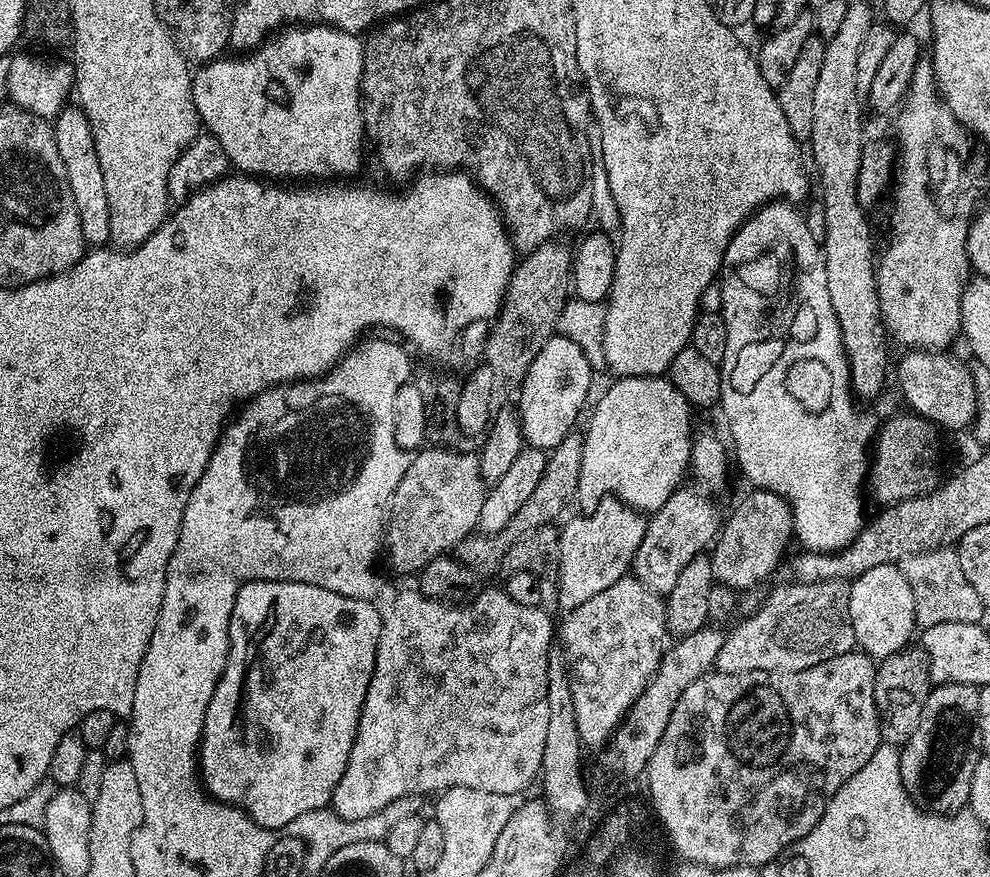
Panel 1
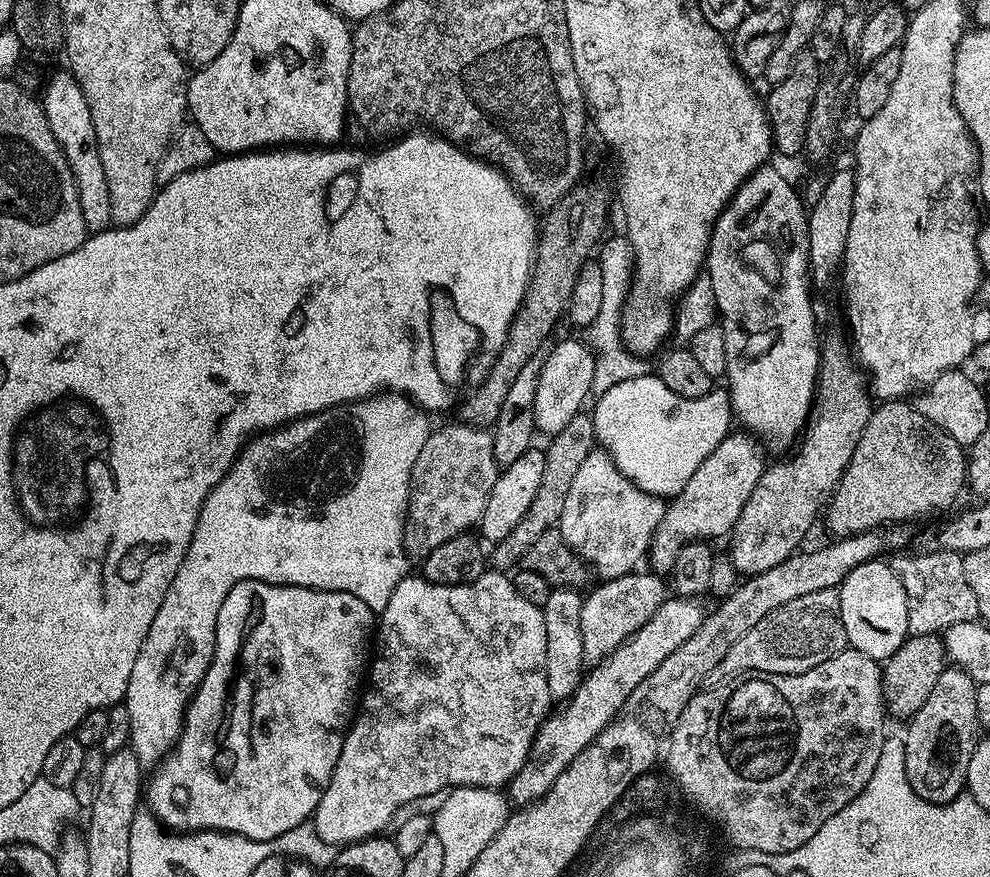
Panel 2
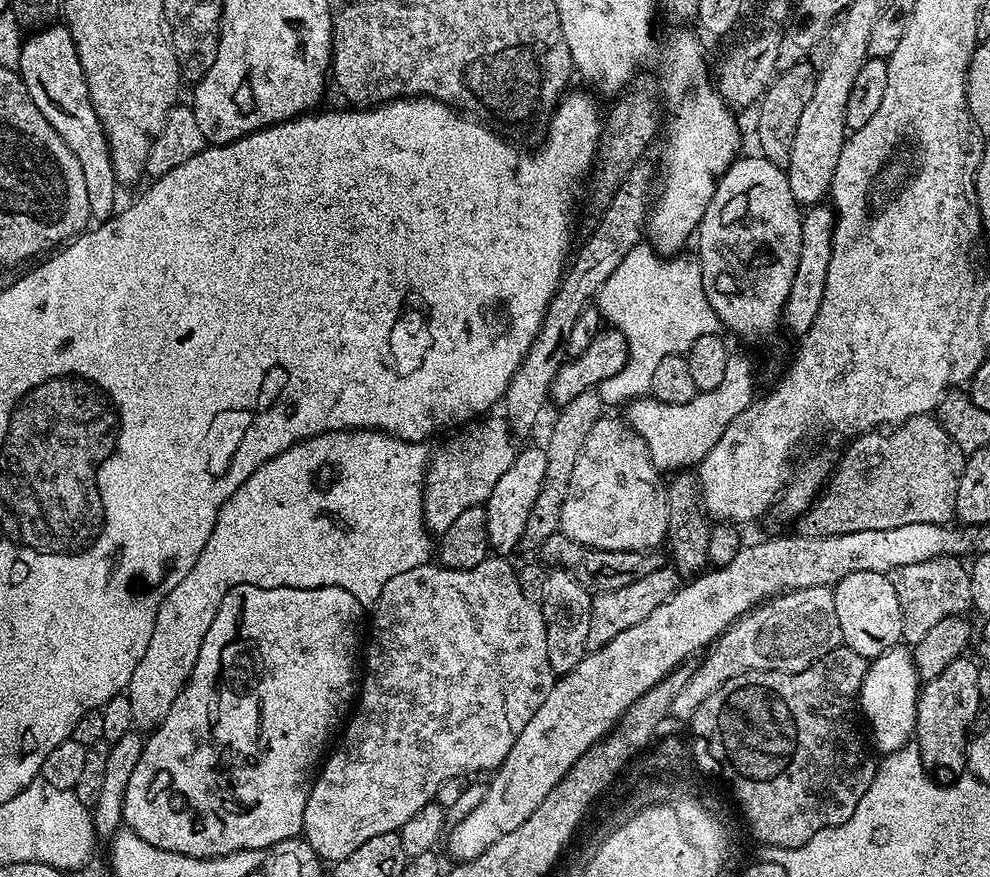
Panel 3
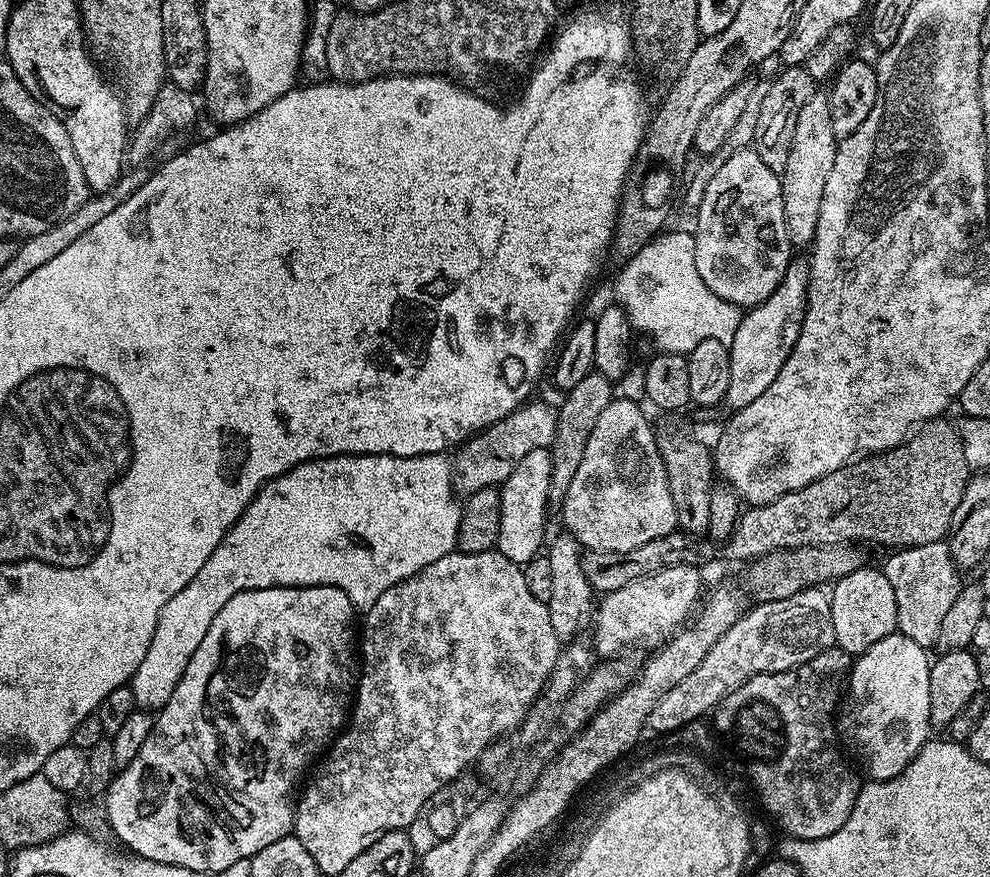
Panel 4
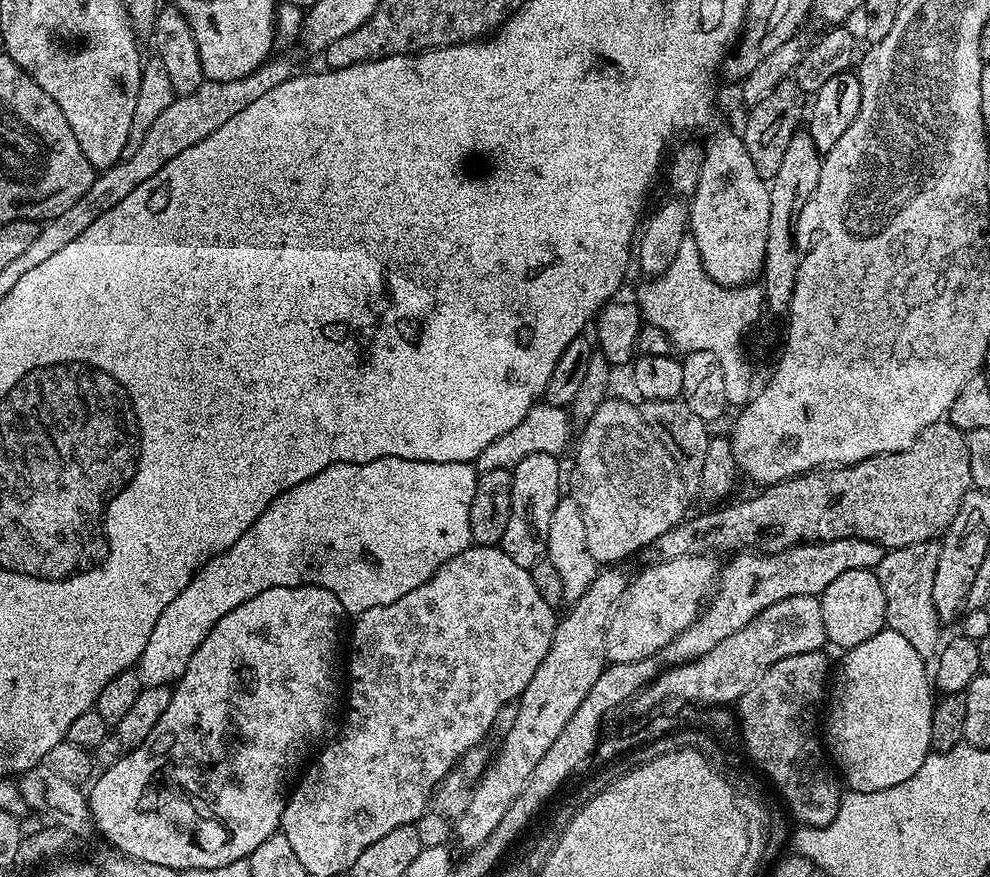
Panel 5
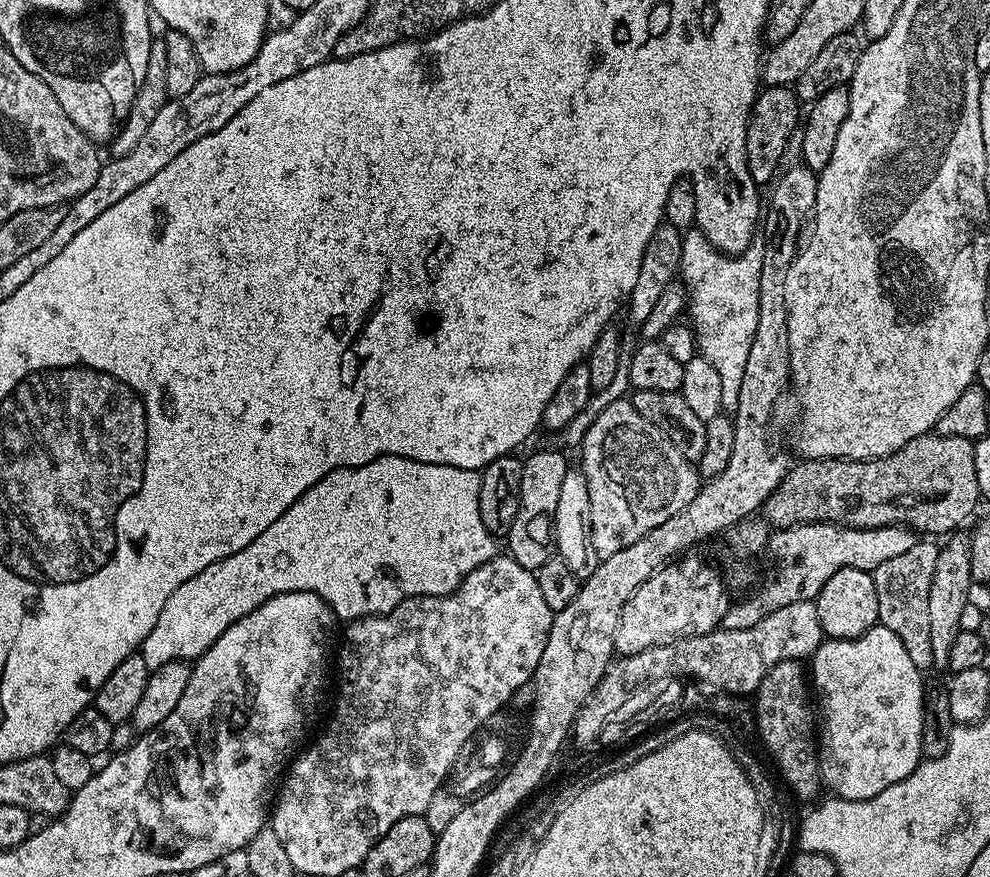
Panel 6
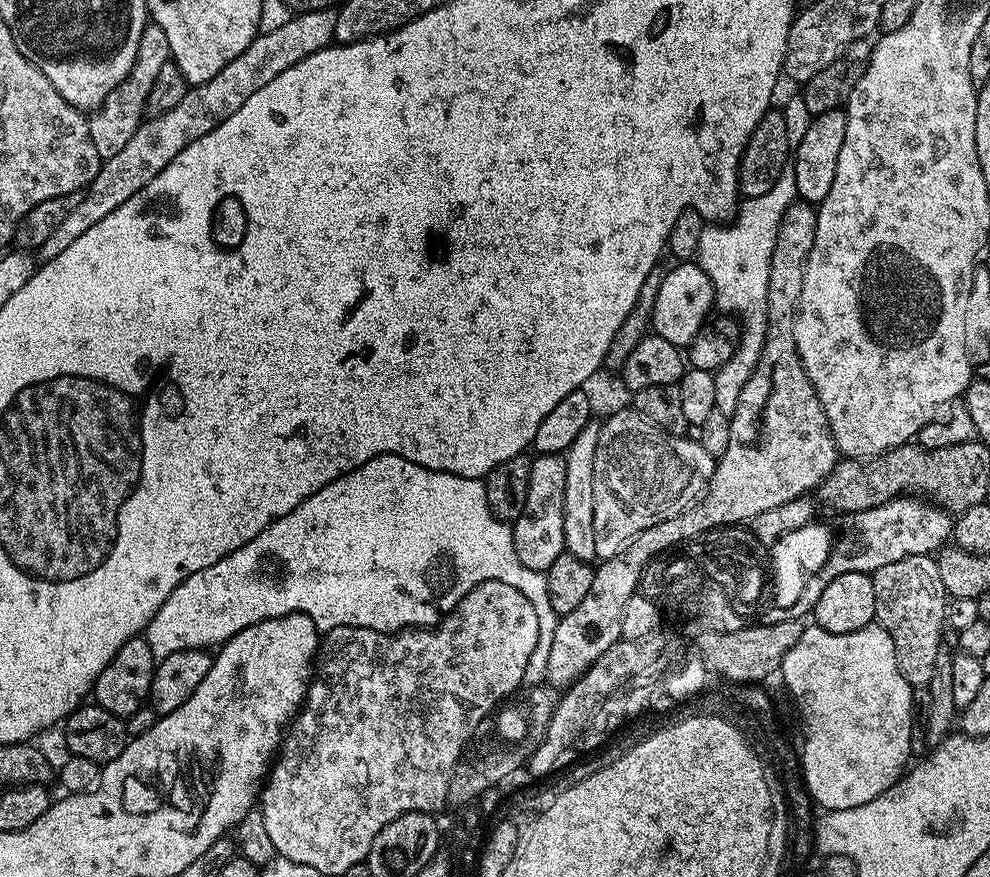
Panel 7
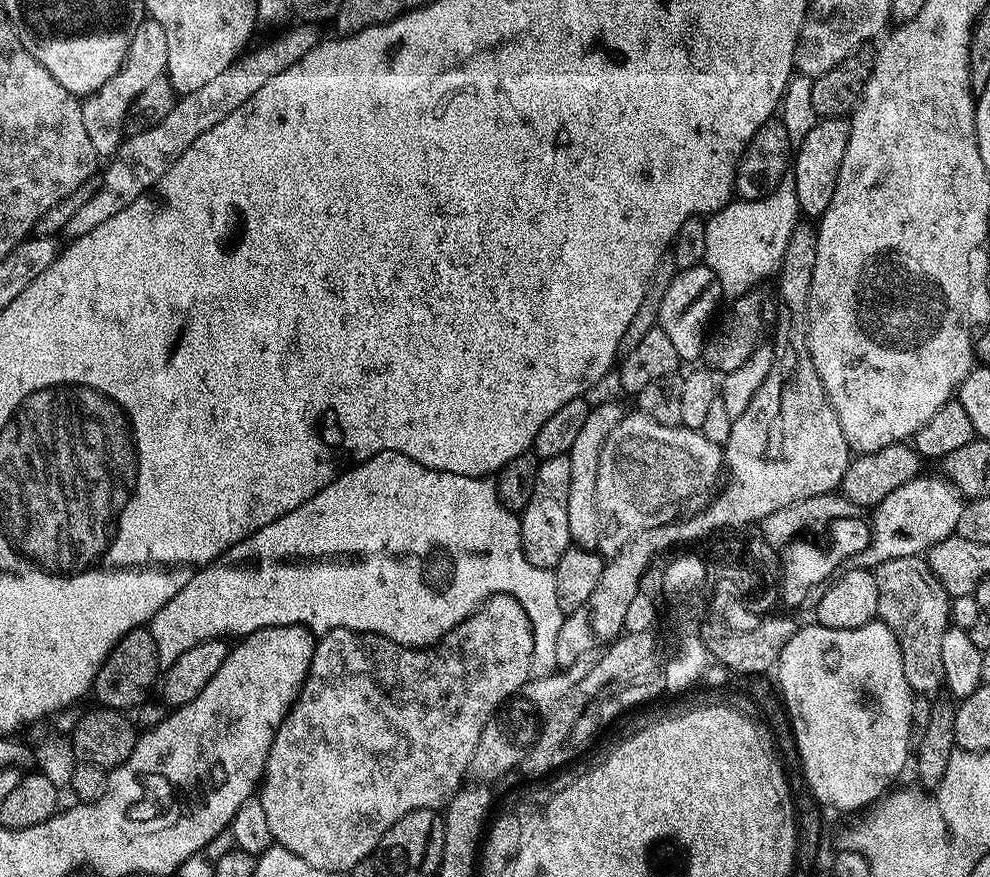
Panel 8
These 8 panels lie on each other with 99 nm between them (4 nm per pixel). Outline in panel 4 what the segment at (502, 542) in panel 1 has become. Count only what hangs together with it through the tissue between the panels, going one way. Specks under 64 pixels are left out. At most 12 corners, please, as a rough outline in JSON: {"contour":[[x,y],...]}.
{"contour":[[593,370],[558,404],[549,501],[563,501],[613,381]]}

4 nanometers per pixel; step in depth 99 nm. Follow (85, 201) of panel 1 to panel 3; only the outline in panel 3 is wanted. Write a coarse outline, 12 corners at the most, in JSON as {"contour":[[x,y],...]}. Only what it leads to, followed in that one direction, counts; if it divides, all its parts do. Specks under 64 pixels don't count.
{"contour":[[66,26],[33,31],[20,81],[70,146],[93,221],[117,211],[108,139]]}

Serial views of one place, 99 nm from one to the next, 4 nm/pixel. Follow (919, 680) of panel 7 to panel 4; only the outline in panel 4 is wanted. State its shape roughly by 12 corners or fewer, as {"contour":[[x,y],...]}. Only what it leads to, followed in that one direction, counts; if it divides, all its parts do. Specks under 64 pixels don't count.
{"contour":[[944,540],[900,548],[882,571],[896,627],[931,649],[961,573]]}

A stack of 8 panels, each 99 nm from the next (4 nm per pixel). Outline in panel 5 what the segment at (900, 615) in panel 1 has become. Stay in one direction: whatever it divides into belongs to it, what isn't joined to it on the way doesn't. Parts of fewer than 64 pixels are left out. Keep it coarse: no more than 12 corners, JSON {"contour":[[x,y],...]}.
{"contour":[[846,570],[818,599],[827,643],[858,646],[886,627],[873,570]]}

